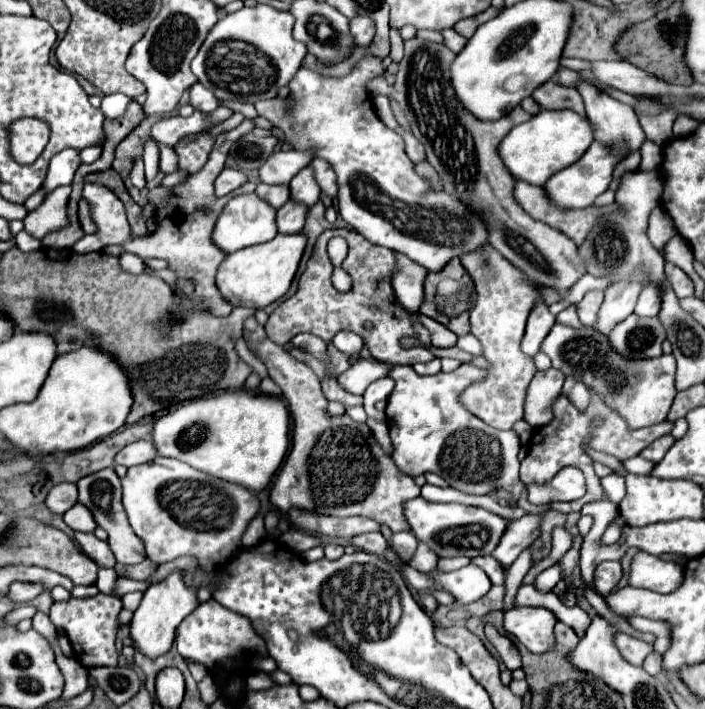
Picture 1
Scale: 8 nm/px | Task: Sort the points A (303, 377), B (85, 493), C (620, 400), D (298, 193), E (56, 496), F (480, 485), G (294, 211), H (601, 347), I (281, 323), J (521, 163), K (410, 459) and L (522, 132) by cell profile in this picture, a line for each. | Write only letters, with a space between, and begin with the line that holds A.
A
B
C H
D
E
F K
G
I
J L

